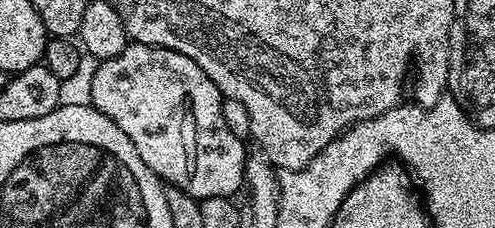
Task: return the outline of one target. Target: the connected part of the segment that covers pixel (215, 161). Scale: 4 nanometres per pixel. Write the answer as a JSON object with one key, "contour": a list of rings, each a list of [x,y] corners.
{"contour":[[[131,42],[116,57],[101,60],[96,77],[92,77],[93,107],[128,133],[128,141],[132,141],[132,145],[136,145],[136,153],[140,153],[140,161],[144,161],[144,165],[148,165],[163,184],[180,189],[199,201],[212,197],[228,199],[237,196],[237,191],[244,187],[248,148],[230,128],[222,112],[222,103],[222,92],[207,77],[204,69],[196,65],[196,61],[184,57],[184,53],[163,47]]]}

